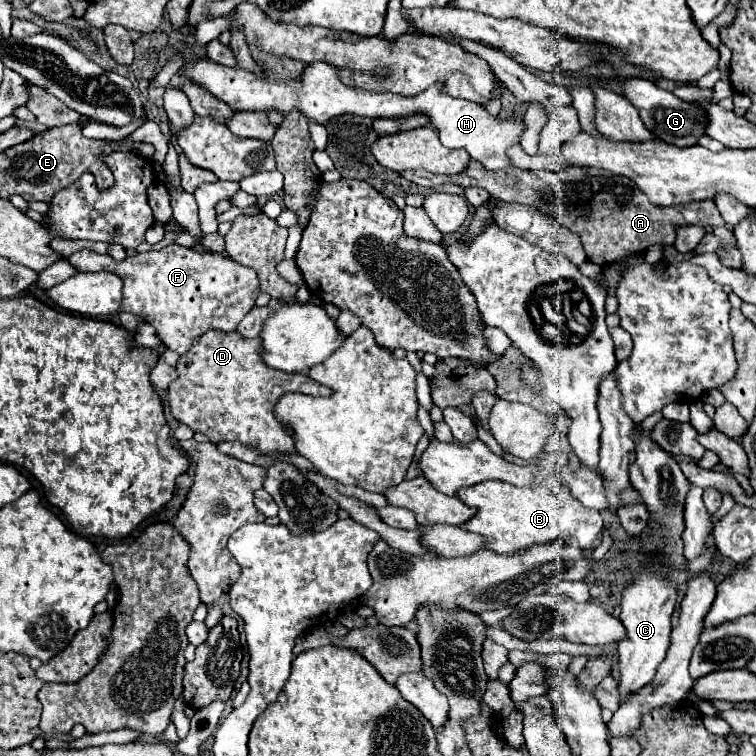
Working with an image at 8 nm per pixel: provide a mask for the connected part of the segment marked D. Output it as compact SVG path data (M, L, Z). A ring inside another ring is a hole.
M207 331L207 333L203 333L201 337L197 337L195 341L193 341L193 345L191 345L191 349L185 353L185 355L181 355L179 357L179 361L177 361L177 373L179 373L179 377L177 377L177 381L173 381L171 383L171 387L167 389L167 395L169 395L169 405L171 405L171 415L179 421L179 423L185 423L187 427L191 427L193 431L199 431L199 433L205 433L207 437L209 437L209 441L211 443L221 443L221 441L241 441L241 443L245 443L245 445L255 445L255 447L259 447L261 451L265 451L265 453L295 453L295 441L291 439L291 433L287 431L287 429L283 429L283 425L275 419L275 415L273 415L273 405L275 405L275 401L281 397L281 395L285 395L285 393L291 393L291 391L297 391L297 393L305 393L305 395L331 395L331 389L327 389L325 385L321 385L321 383L315 383L313 379L309 379L305 373L293 373L293 375L289 375L287 371L275 371L275 369L271 369L271 367L267 367L261 359L259 359L259 339L245 339L245 337L241 337L237 331L231 331L231 333L223 333L223 331Z

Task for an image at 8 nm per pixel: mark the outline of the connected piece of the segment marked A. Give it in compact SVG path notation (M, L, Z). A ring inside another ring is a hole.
M471 159L467 169L455 175L433 175L421 169L401 171L399 175L415 185L429 189L437 189L443 183L457 183L463 187L481 187L489 191L491 197L507 203L531 205L555 217L567 229L577 233L585 247L587 261L597 265L609 265L621 255L645 251L649 245L655 243L673 245L675 225L687 225L687 221L679 213L681 207L653 205L631 179L595 167L569 167L563 173L519 171L519 169L487 171L479 161Z

